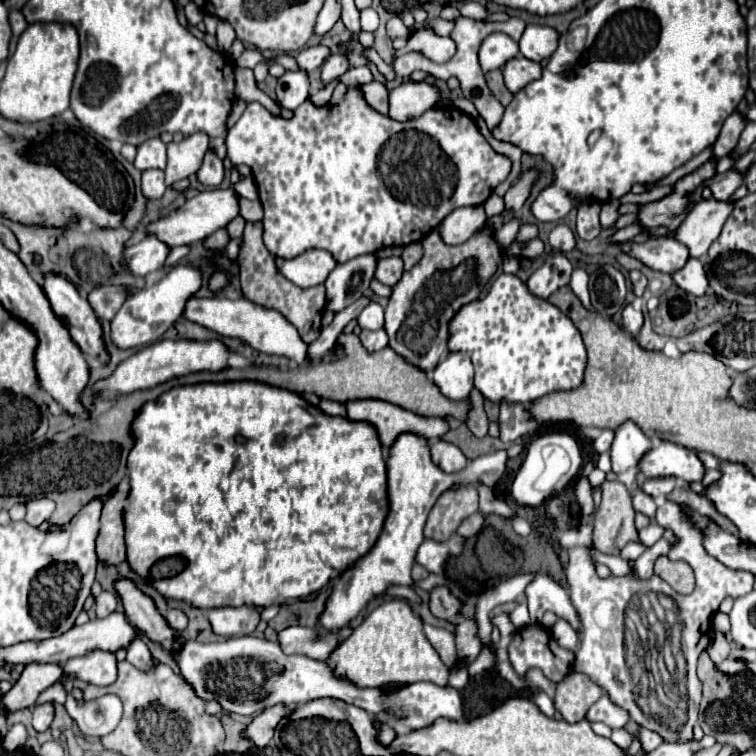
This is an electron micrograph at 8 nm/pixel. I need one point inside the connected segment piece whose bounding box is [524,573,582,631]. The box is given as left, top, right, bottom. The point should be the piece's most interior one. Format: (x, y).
(543, 593)

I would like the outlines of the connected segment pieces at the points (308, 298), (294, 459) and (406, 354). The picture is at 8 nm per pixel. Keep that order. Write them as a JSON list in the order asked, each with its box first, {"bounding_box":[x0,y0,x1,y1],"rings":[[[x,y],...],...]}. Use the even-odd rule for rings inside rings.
[{"bounding_box":[238,223,324,343],"rings":[[[248,223],[244,229],[244,235],[242,235],[244,243],[242,243],[242,249],[238,255],[238,263],[240,263],[240,283],[242,283],[244,297],[266,309],[274,309],[280,315],[284,315],[298,329],[298,335],[302,337],[302,341],[312,343],[320,335],[320,317],[324,311],[324,285],[302,289],[302,287],[294,285],[292,281],[288,281],[276,269],[272,255],[268,253],[268,249],[264,245],[262,233],[264,233],[262,223]]]},{"bounding_box":[124,381,388,609],"rings":[[[232,381],[232,383],[196,383],[196,385],[176,385],[164,391],[154,401],[146,401],[130,423],[130,433],[134,445],[128,453],[130,471],[130,491],[124,505],[124,539],[126,539],[126,559],[136,575],[146,577],[152,587],[166,599],[184,601],[196,609],[212,607],[238,607],[238,605],[284,605],[288,599],[304,599],[318,593],[324,585],[336,579],[344,569],[366,555],[384,525],[388,513],[388,493],[386,493],[386,465],[384,451],[378,441],[378,433],[370,423],[348,421],[346,417],[328,417],[318,407],[306,403],[298,393],[288,393],[288,389],[276,389],[258,381]],[[180,557],[184,561],[182,569],[172,577],[152,579],[152,567],[162,559]]]},{"bounding_box":[384,227,502,373],"rings":[[[488,227],[456,247],[444,245],[438,229],[434,229],[424,237],[422,247],[422,261],[406,271],[392,287],[392,295],[384,307],[384,329],[390,339],[388,347],[394,349],[396,355],[420,371],[432,373],[446,355],[448,321],[452,319],[452,313],[484,293],[486,285],[492,283],[498,265],[502,265],[502,251]]]}]

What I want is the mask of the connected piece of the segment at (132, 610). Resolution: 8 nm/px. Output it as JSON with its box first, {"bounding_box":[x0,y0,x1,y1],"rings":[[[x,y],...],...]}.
{"bounding_box":[114,579,180,643],"rings":[[[120,579],[114,587],[122,597],[128,621],[132,621],[132,625],[138,629],[144,629],[144,633],[148,633],[148,639],[160,643],[168,641],[168,637],[180,637],[174,629],[168,629],[168,625],[164,625],[164,617],[160,617],[154,601],[144,595],[132,581]]]}

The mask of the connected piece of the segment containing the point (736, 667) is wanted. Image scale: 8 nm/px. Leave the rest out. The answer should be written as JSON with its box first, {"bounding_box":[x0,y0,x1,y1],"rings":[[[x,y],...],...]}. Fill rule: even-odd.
{"bounding_box":[716,659,744,675],"rings":[[[726,659],[726,661],[722,661],[722,663],[716,663],[716,671],[726,673],[726,675],[734,675],[734,673],[742,673],[742,671],[744,671],[744,665],[742,665],[740,661]]]}

